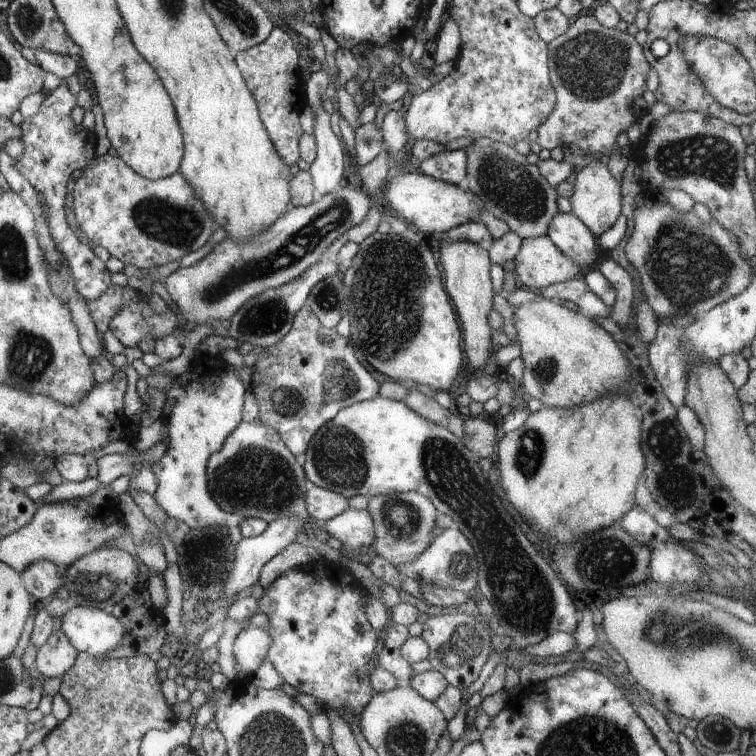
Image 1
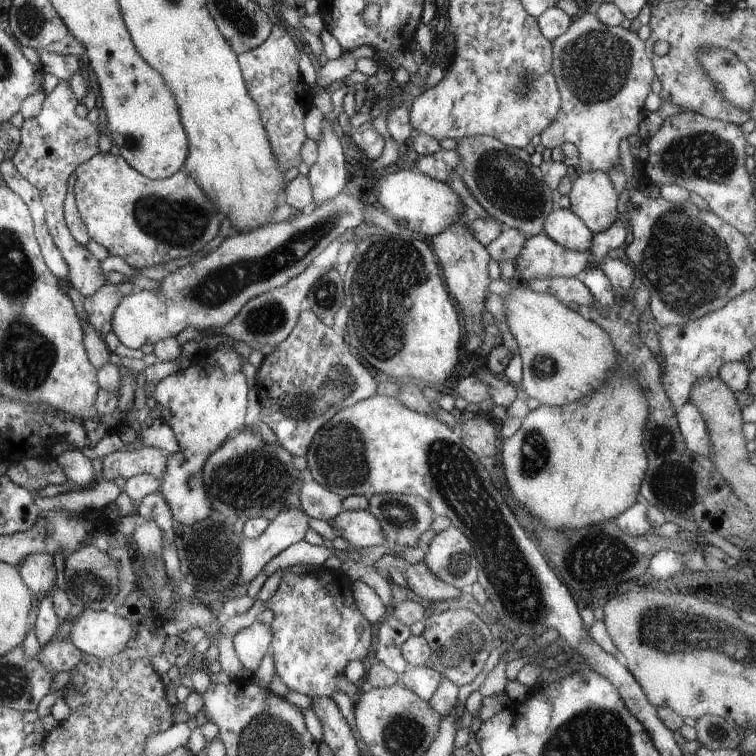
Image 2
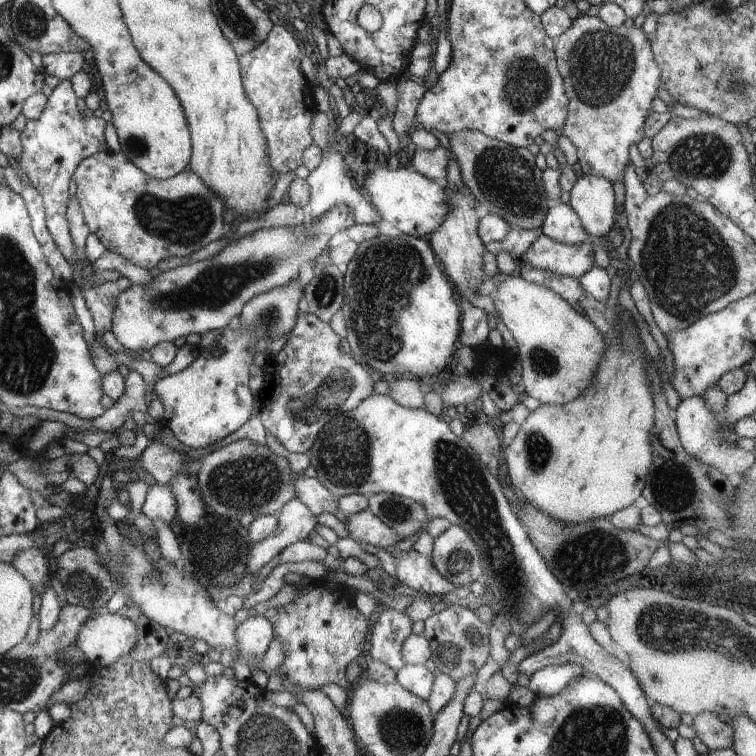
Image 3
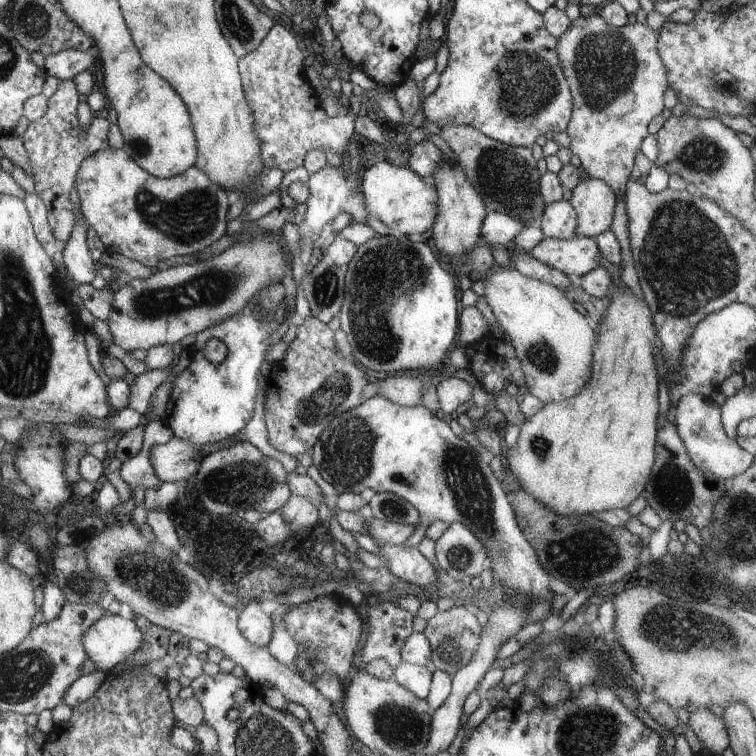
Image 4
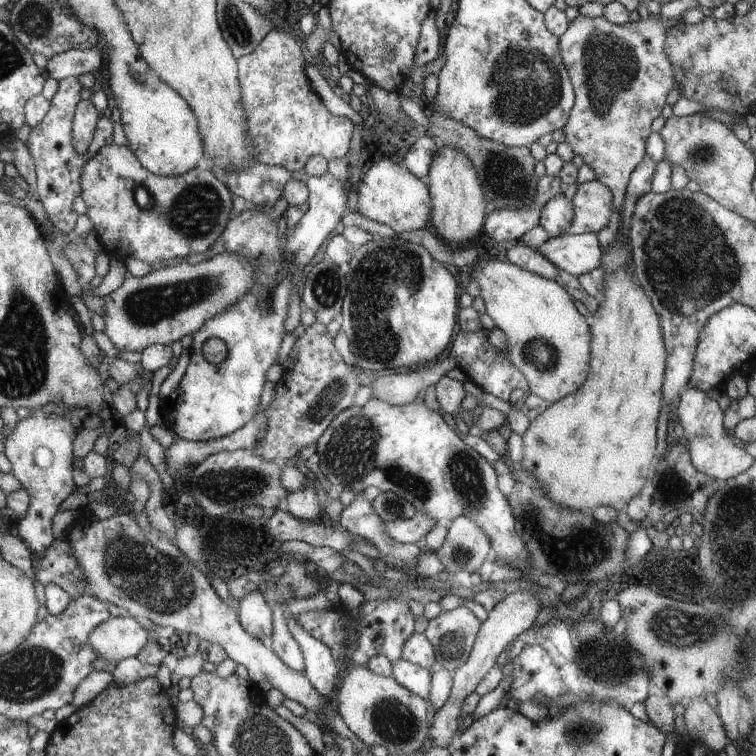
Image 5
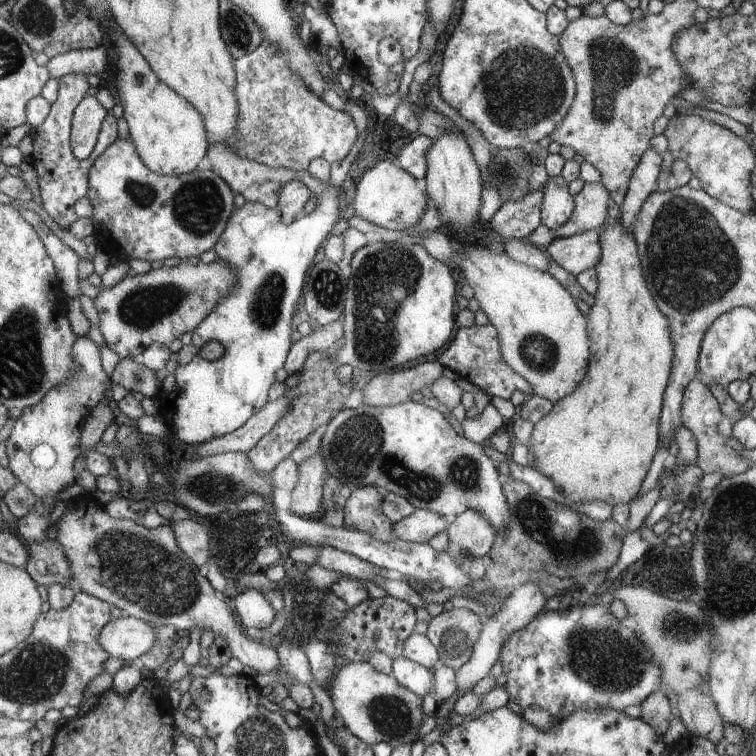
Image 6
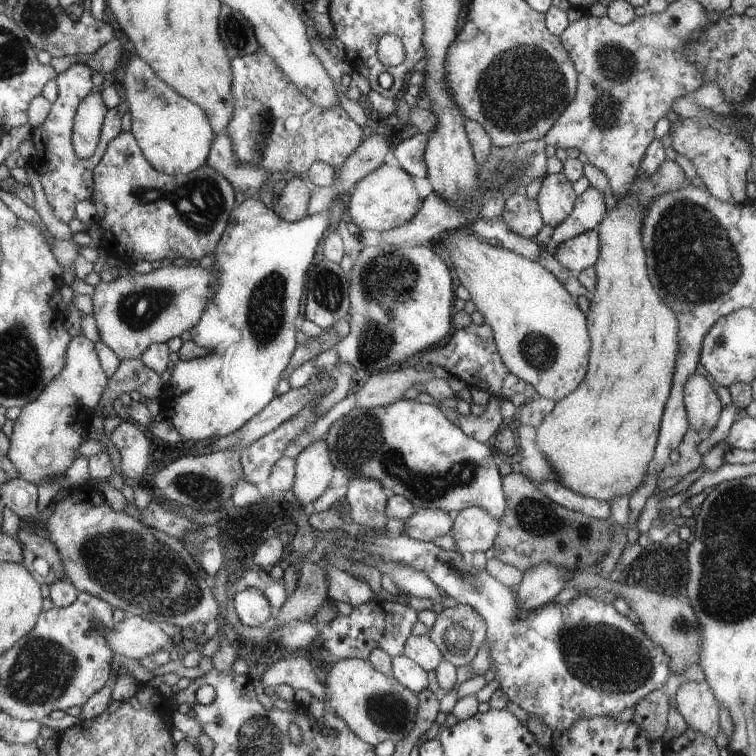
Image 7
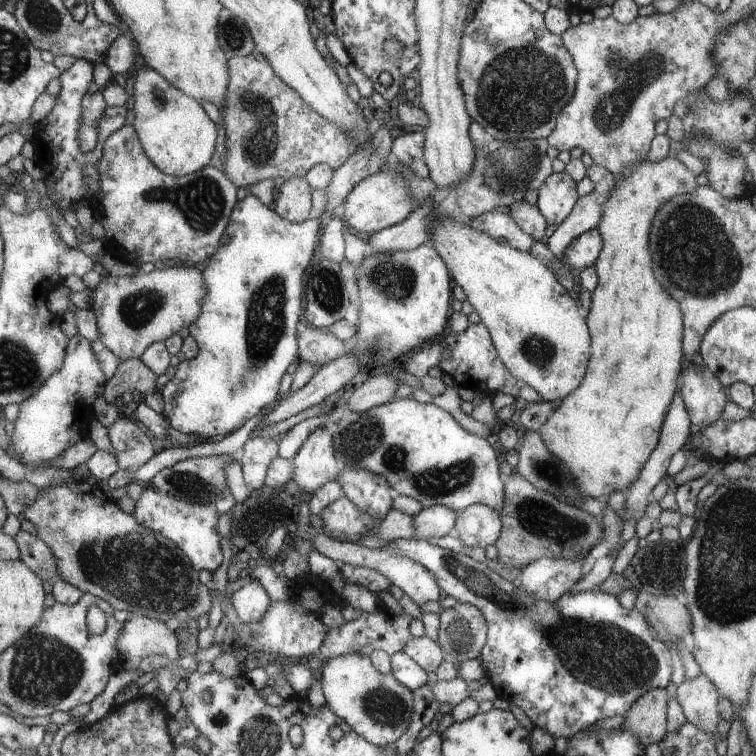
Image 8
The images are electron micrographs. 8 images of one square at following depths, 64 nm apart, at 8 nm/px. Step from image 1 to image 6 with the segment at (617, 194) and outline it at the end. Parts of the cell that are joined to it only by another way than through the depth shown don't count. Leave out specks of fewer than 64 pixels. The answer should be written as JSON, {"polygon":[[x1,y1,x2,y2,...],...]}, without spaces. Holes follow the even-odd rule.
{"polygon":[[585,183,574,197,575,210,570,220,555,230,554,238,566,238,586,231,599,230,607,221,610,193,602,184]]}

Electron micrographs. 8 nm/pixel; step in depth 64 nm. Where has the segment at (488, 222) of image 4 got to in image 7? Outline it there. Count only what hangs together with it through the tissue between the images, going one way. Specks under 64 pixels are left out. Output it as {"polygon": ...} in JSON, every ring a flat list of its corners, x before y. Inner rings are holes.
{"polygon":[[516,193,507,197,503,212,498,218,504,220,504,224,508,224,512,232,529,239,536,239,536,235,545,225,538,200,530,199,525,194]]}

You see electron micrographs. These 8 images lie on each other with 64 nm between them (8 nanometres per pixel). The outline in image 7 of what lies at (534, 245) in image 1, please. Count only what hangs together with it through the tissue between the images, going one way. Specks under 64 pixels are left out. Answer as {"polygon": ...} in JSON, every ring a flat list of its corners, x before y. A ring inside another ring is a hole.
{"polygon":[[594,228,562,242,552,254,564,268,577,275,596,264,599,249,599,231]]}

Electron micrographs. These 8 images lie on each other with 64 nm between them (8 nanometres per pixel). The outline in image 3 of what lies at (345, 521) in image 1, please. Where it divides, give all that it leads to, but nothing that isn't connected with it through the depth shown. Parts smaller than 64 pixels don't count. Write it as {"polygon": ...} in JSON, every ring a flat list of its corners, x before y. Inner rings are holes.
{"polygon":[[369,510,349,514,342,523,350,531,349,537,360,545,371,544,384,549,400,541,400,536]]}

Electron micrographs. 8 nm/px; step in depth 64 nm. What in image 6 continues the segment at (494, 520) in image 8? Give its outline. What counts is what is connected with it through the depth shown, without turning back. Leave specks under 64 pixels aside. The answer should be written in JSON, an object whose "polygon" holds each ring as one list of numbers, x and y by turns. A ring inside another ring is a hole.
{"polygon":[[473,510,459,514,446,531,449,540,446,552,454,558,454,562,464,564,488,554,497,535,496,528]]}

